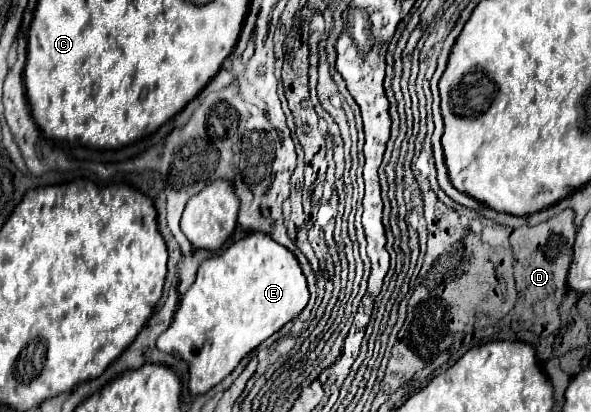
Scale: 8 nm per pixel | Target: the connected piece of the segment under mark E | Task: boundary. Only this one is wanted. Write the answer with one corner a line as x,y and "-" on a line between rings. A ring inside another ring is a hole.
252,232
242,240
234,242
220,256
214,256
200,264
194,284
180,300
180,306
174,314
174,322
164,334
160,334
156,346
158,350
174,354
188,362
188,392
192,396
206,394
210,388
222,382
248,352
252,352
258,344
262,344
266,338
278,332
286,322
296,318
306,304
306,278
294,254
278,242
274,242
268,234

